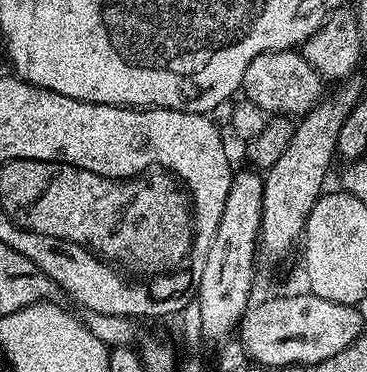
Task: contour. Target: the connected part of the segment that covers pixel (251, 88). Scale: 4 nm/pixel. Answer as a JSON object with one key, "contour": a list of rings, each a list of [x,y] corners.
{"contour":[[[291,49],[257,55],[252,65],[244,69],[244,81],[240,91],[245,98],[260,105],[260,109],[264,109],[271,116],[301,117],[309,113],[318,104],[318,100],[323,98],[322,86],[324,86],[322,76],[316,73],[316,69],[312,69],[312,65],[308,65],[308,61],[301,53]]]}

